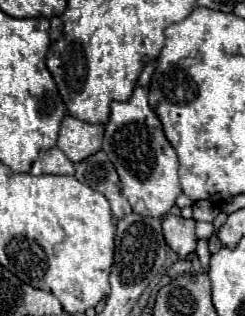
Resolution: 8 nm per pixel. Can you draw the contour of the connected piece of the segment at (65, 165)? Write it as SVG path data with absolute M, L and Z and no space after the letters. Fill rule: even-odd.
M53 147L32 165L30 173L36 176L41 174L73 175L73 163L63 155L59 147Z

